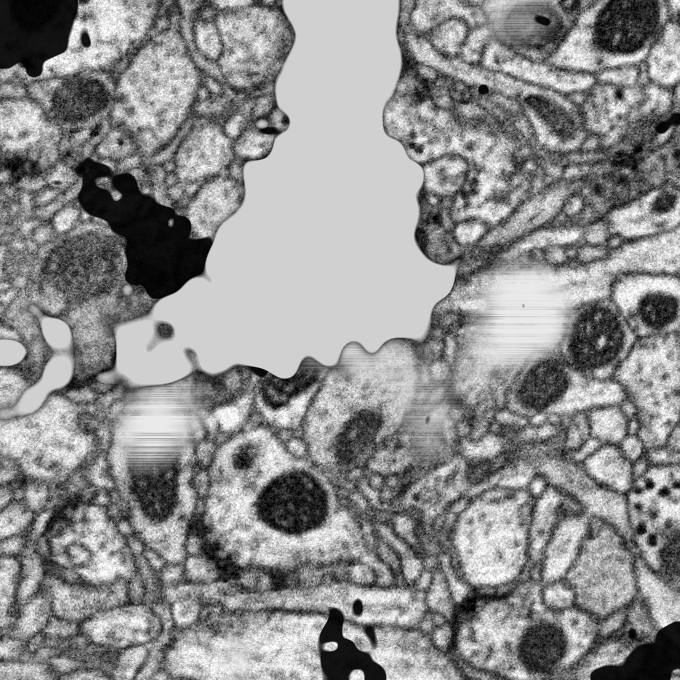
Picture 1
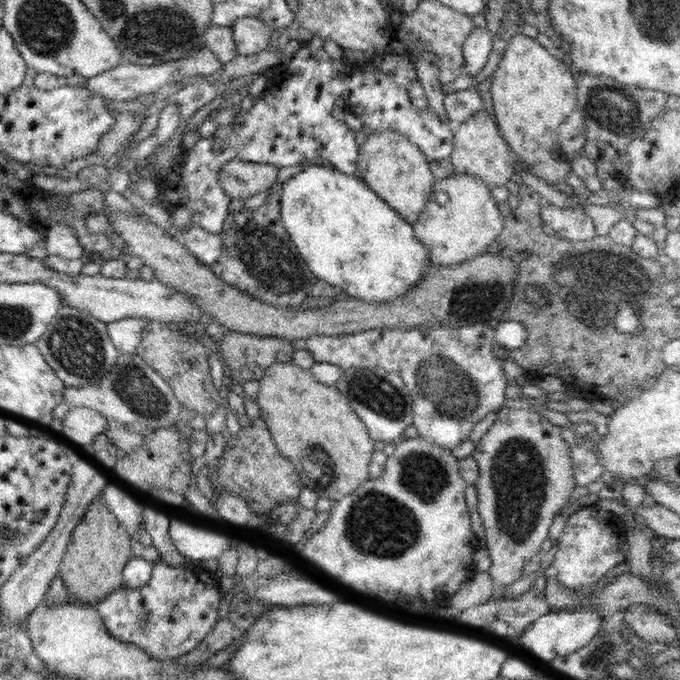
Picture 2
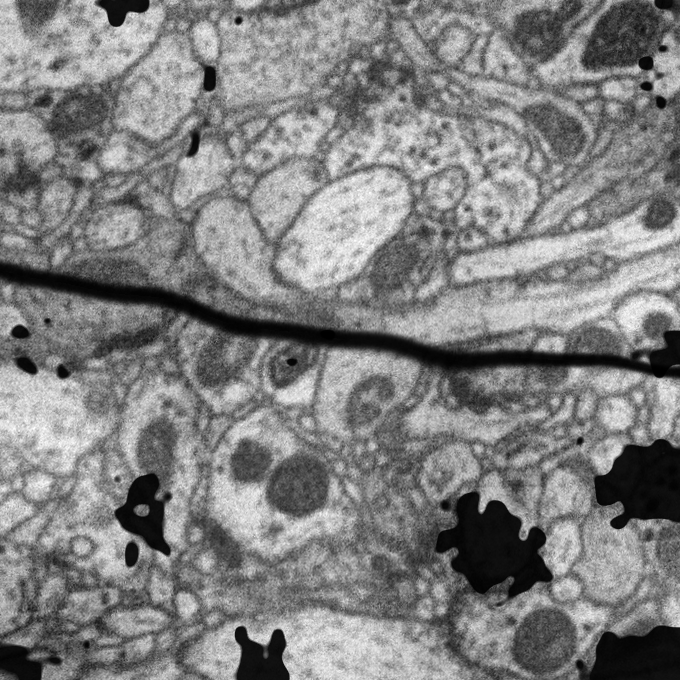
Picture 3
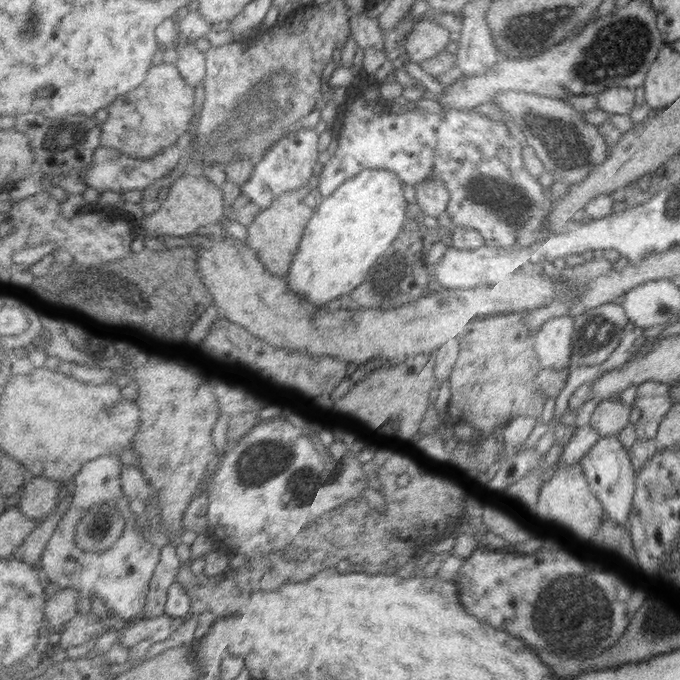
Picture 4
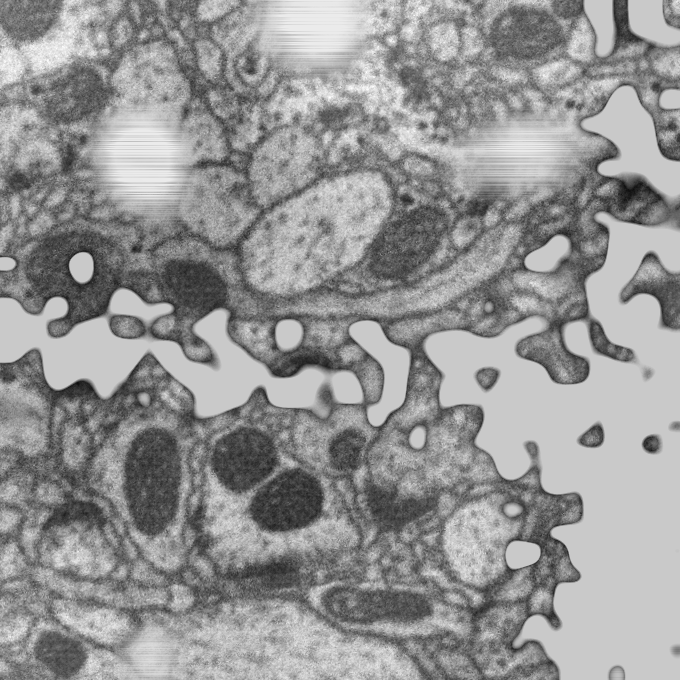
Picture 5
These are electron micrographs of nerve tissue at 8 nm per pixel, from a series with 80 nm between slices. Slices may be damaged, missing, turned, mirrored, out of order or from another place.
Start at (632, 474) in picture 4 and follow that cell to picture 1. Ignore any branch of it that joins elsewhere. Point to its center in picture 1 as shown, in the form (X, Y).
(608, 466)

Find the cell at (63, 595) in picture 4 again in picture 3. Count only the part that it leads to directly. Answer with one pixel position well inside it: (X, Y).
(55, 587)

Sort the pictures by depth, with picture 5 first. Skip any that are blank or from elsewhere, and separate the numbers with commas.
5, 2, 1, 3, 4

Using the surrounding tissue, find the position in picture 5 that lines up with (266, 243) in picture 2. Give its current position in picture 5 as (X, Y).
(409, 232)

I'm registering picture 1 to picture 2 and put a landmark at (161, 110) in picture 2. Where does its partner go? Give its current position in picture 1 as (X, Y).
(521, 106)

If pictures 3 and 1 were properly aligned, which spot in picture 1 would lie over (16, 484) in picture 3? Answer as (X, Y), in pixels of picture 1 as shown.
(15, 494)

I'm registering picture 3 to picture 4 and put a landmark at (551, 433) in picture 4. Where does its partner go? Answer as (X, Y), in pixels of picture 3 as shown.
(564, 420)

